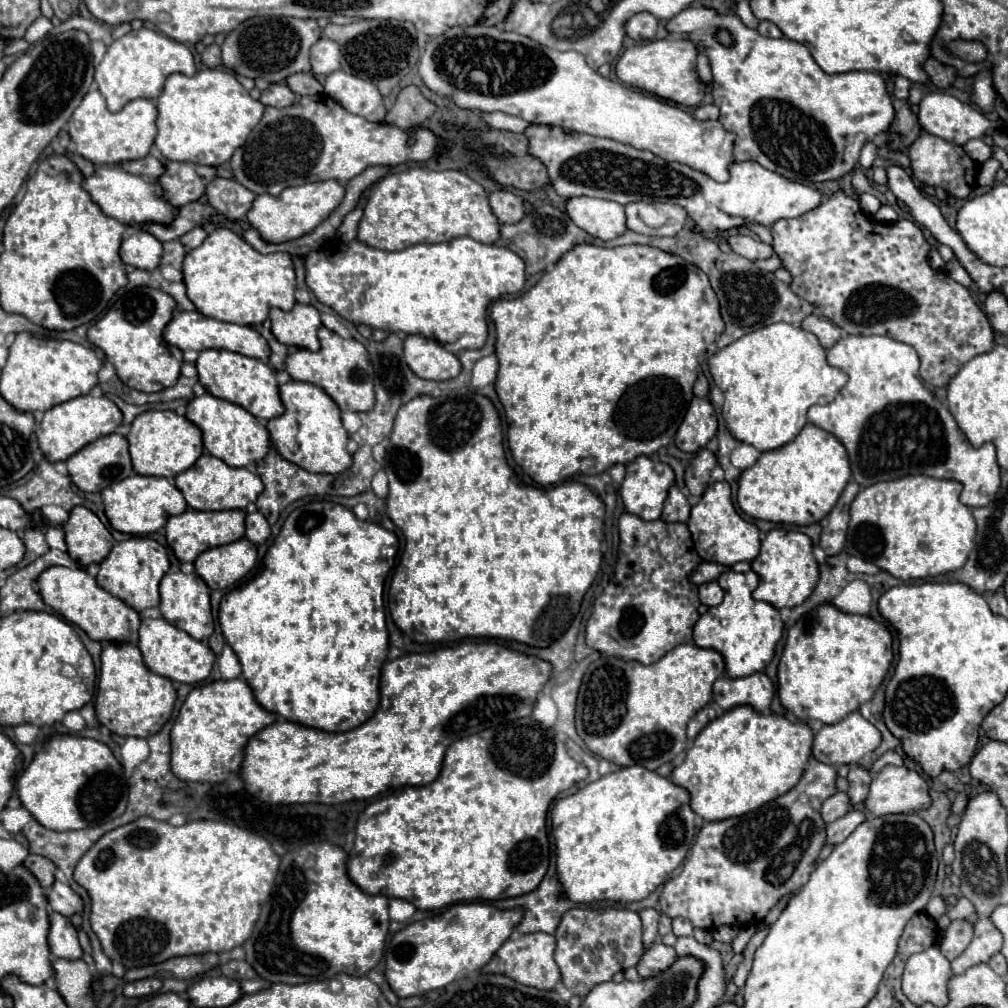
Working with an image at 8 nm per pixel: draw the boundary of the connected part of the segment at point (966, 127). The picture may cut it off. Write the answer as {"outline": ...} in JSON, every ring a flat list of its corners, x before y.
{"outline":[[928,92,922,98,922,102,918,106,918,122,926,132,940,136,940,138,944,138,952,144,958,144,958,146,964,146,968,140,982,138,988,129,1006,126,1002,120,990,121,982,112,972,108,970,104,964,104,964,102,960,102,958,98,954,98,952,94,946,94,946,92]]}

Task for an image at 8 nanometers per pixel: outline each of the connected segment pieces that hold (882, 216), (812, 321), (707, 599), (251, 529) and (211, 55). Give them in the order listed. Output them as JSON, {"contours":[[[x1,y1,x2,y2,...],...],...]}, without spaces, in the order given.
{"contours":[[[882,206,878,212,876,212,876,220,878,222,884,222,884,224,888,224,888,222,896,222,898,220,898,214,896,214,896,210,892,208,892,206]],[[810,314,810,316,804,318,802,328,808,330,808,332,812,332,812,334,820,340,820,344,822,344,826,350,832,348,832,344,836,344,836,340,842,336,840,326,832,324,832,320,828,320,828,318,814,316,814,314]],[[718,582,700,584,700,602,704,606,718,606,724,598,724,590,718,586]],[[260,512,246,516,246,538,254,544,264,544,270,536,270,526]],[[212,44,212,46,206,46,206,50,202,52,202,64,206,64,208,68,216,68,220,66,220,46]]]}

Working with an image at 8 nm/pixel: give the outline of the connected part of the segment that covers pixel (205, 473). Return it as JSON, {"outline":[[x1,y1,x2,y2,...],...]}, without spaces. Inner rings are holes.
{"outline":[[202,454,192,468,176,476,176,488,184,494,184,500,194,510,244,510,264,490,260,476,246,468,230,468,212,454]]}

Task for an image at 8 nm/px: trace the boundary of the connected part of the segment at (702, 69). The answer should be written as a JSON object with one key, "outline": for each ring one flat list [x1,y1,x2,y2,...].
{"outline":[[704,52,698,54,698,74,704,82,710,82,712,80,712,72,710,72,710,62,708,62,708,56]]}

